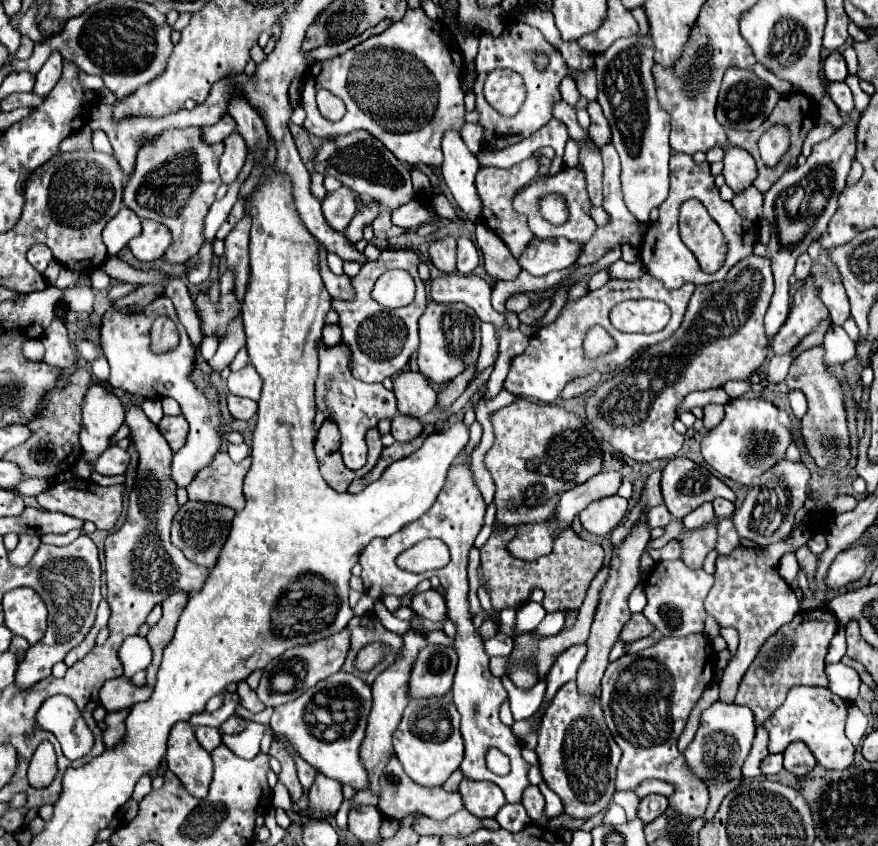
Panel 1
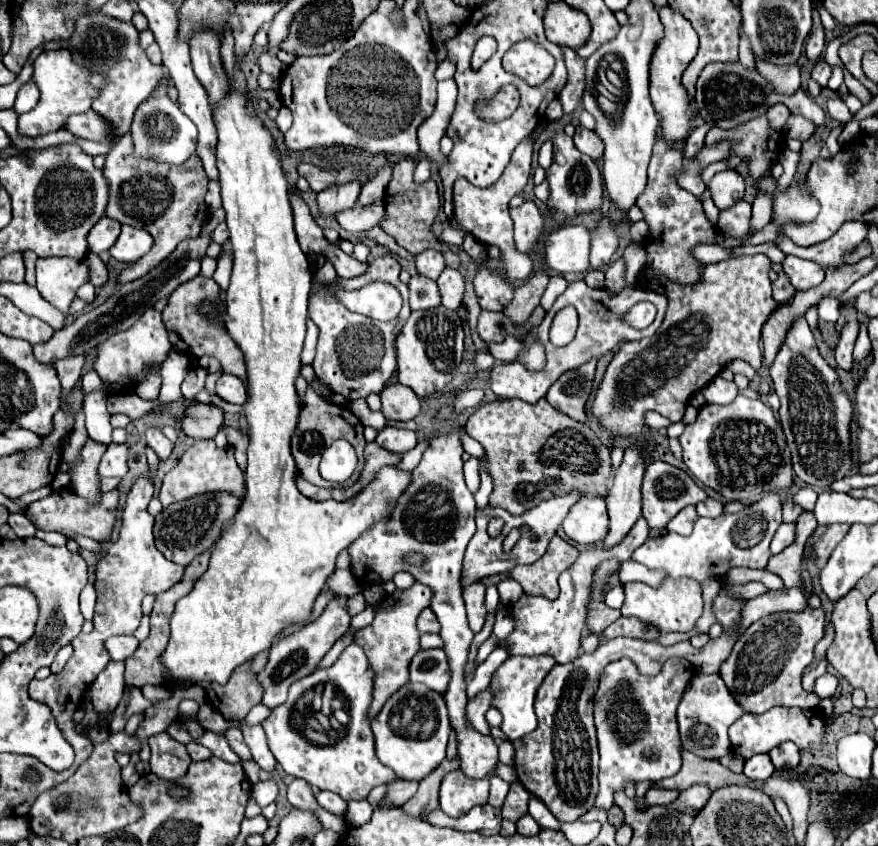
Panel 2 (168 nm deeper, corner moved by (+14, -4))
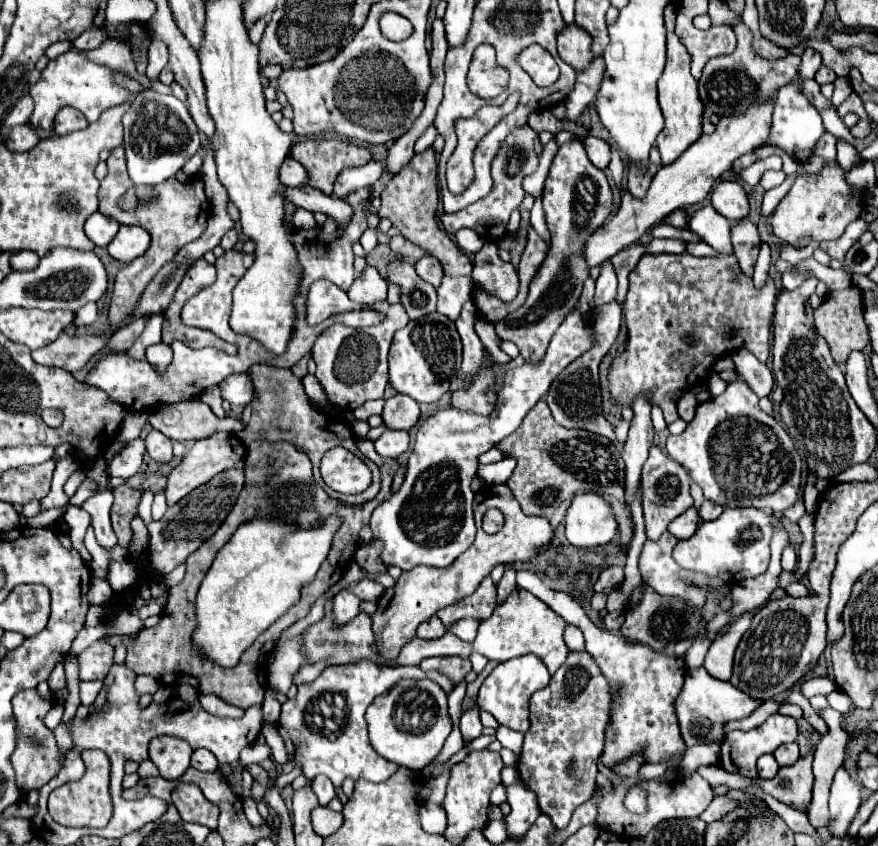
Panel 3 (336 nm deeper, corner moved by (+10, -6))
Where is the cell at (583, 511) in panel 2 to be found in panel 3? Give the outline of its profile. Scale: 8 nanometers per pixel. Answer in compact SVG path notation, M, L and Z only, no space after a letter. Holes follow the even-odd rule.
M580 494L566 512L566 538L576 548L596 548L614 540L618 524L608 502L598 494Z

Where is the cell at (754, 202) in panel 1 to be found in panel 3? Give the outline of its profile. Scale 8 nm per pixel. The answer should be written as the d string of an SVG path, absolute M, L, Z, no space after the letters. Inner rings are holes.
M748 218L732 226L732 246L734 246L734 256L738 258L742 272L752 276L756 256L760 250L760 236L758 236L756 226Z

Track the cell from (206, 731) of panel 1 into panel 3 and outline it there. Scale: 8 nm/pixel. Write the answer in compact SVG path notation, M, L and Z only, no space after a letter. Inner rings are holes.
M198 748L192 754L192 764L190 766L194 766L196 770L202 770L202 772L214 772L218 768L218 762L216 762L216 756L210 750Z

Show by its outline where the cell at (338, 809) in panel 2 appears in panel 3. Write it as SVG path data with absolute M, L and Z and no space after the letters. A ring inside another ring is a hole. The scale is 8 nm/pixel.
M318 776L312 780L312 792L318 796L320 806L328 806L332 802L332 798L336 796L336 790L332 786L332 782L324 776Z

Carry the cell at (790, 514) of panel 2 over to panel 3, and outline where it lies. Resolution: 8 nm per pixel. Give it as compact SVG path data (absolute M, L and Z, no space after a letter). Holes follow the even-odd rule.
M740 376L736 382L728 384L724 394L702 402L688 428L678 436L670 436L666 440L666 448L676 462L680 462L684 468L690 470L692 480L704 490L704 498L716 504L734 508L754 506L780 514L792 508L792 502L800 498L802 458L794 448L792 438L782 428L782 424L758 406L758 396L746 386L746 382Z

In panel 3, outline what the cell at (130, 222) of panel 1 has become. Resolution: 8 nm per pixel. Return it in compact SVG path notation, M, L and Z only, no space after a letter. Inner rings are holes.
M94 212L88 220L86 220L86 236L100 248L106 248L112 238L118 234L118 228L120 228L120 222L100 214L100 212Z

